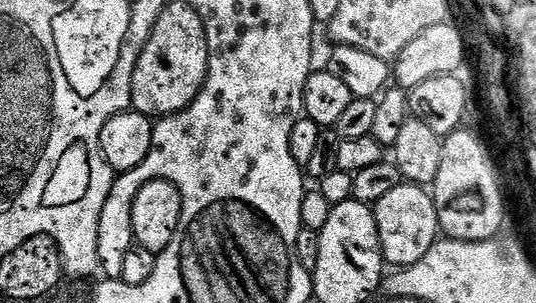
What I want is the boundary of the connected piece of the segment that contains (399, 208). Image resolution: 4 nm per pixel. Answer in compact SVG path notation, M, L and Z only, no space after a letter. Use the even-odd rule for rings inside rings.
M403 184L392 188L384 200L374 207L374 219L378 229L378 239L382 245L382 257L394 268L405 268L424 260L434 243L439 241L438 217L433 197L423 187Z

